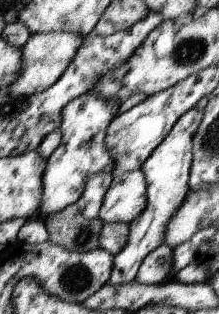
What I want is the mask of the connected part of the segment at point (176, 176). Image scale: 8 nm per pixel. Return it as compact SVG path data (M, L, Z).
M197 107L189 109L185 115L181 115L177 119L177 123L169 131L169 135L156 149L153 149L153 153L141 165L141 171L143 171L147 183L147 206L141 215L135 217L129 224L127 243L114 256L113 270L107 285L127 285L127 283L135 281L143 259L155 247L159 247L161 243L165 242L167 223L171 221L173 213L181 207L183 199L187 197L187 193L190 191L189 179L193 158L193 139L202 120L203 112L201 110Z

